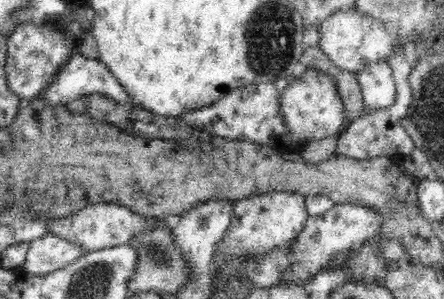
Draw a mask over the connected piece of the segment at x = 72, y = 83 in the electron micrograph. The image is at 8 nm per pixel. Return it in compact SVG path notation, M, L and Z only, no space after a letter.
M74 54L66 63L62 66L62 71L56 75L54 82L46 89L44 89L39 97L45 98L46 101L51 103L66 103L74 101L88 93L103 93L112 97L114 100L120 103L136 104L133 95L122 86L118 77L114 75L112 70L104 63L100 58L88 59L83 54Z

